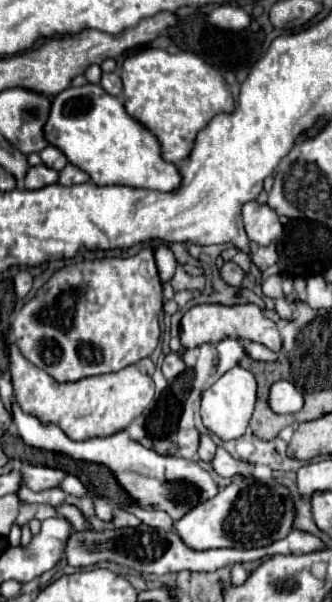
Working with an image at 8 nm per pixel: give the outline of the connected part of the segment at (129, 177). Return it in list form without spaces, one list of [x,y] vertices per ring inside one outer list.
[[[84,84],[80,88],[66,88],[52,100],[52,110],[48,116],[48,122],[44,124],[44,136],[48,144],[54,144],[56,148],[64,150],[70,164],[84,170],[90,180],[98,186],[112,186],[112,184],[124,184],[132,188],[154,188],[160,192],[172,192],[180,186],[180,174],[178,168],[172,162],[166,162],[160,152],[158,138],[144,128],[140,122],[130,118],[124,110],[124,104],[120,98],[110,96],[96,84]]]

